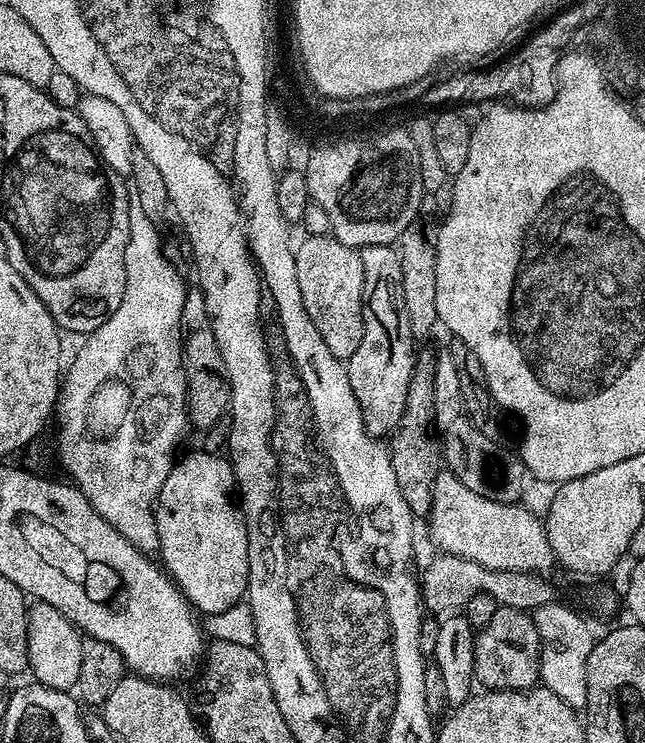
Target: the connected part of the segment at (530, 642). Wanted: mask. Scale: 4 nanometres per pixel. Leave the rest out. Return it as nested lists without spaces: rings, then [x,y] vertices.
[[[497,607],[494,618],[485,628],[479,629],[476,641],[476,670],[475,679],[484,683],[488,690],[502,692],[522,692],[526,688],[537,687],[540,678],[540,639],[536,629],[535,619],[525,609]]]

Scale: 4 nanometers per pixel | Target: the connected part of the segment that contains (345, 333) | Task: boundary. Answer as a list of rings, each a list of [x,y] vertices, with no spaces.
[[[329,234],[327,236],[309,236],[306,235],[304,248],[300,250],[299,269],[300,283],[302,291],[302,302],[306,306],[306,314],[310,314],[310,322],[314,322],[314,326],[318,330],[318,334],[322,334],[325,339],[326,346],[330,350],[330,354],[334,354],[334,358],[347,361],[354,354],[354,350],[358,350],[358,342],[362,342],[362,334],[364,333],[364,271],[362,270],[362,258],[359,251],[350,246],[346,246],[342,242],[338,242],[336,237]]]

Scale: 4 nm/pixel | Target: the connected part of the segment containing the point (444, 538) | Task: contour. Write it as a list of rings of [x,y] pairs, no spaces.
[[[441,470],[436,475],[436,485],[432,491],[432,509],[429,510],[426,520],[427,523],[432,523],[432,540],[437,544],[441,553],[449,556],[461,556],[470,562],[478,562],[484,568],[493,568],[496,572],[535,572],[537,574],[548,574],[554,565],[554,557],[552,555],[552,547],[548,541],[548,535],[544,532],[544,525],[541,517],[535,516],[528,508],[523,508],[523,503],[517,502],[514,504],[503,504],[502,502],[494,502],[490,498],[482,498],[482,494],[474,494],[474,490],[469,490],[468,487],[462,486],[462,482],[458,482],[458,478],[452,472]]]

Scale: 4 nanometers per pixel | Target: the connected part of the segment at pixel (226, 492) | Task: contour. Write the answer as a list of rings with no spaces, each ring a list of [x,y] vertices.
[[[214,453],[181,455],[162,482],[154,511],[159,559],[189,601],[208,616],[241,603],[248,591],[248,531],[234,499],[231,463]]]

